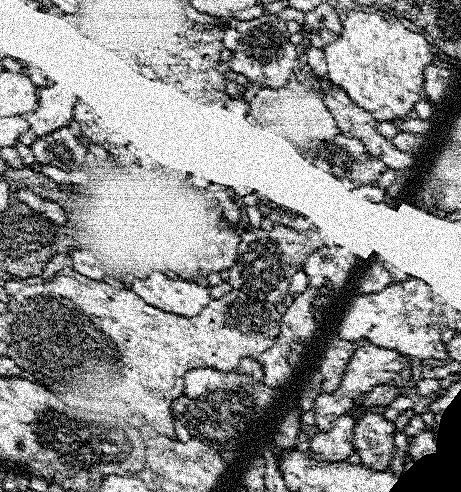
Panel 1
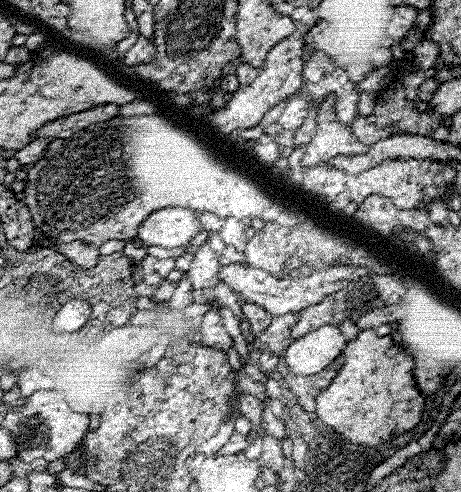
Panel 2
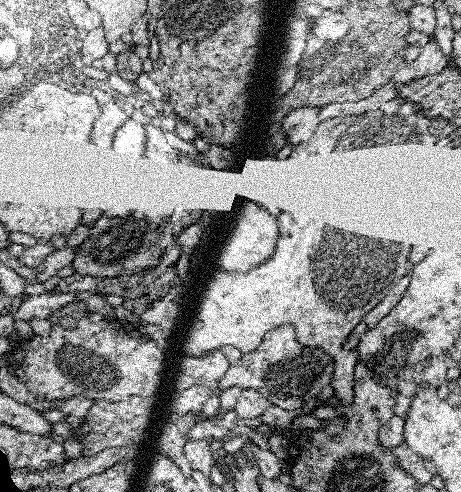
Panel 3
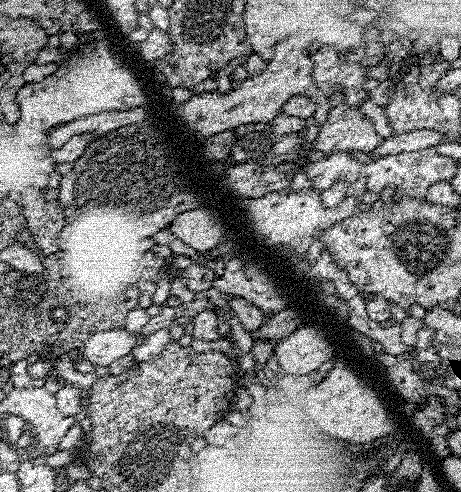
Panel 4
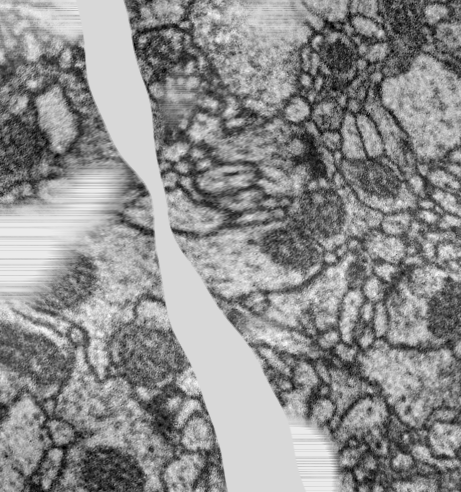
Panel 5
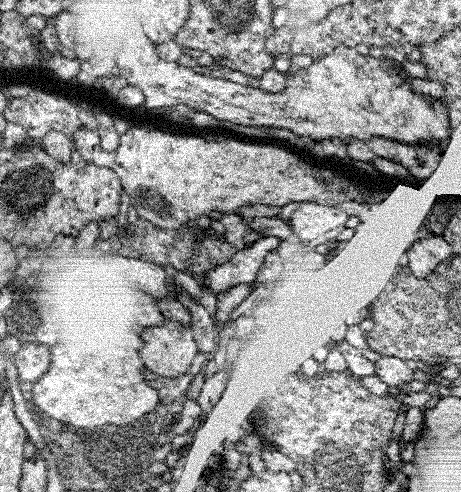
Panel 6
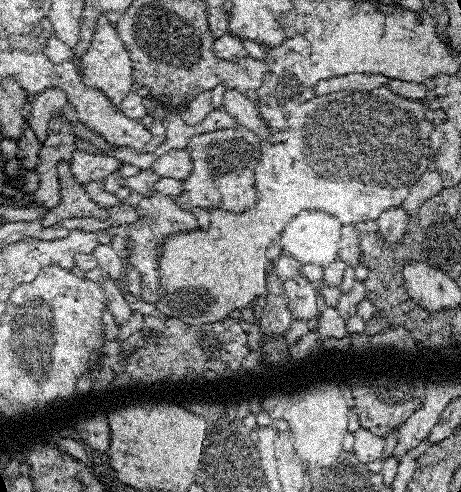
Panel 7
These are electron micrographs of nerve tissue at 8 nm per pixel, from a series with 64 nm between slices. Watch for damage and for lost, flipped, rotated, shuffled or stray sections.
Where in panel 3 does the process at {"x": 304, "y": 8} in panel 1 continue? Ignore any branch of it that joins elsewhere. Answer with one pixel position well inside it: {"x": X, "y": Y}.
{"x": 96, "y": 43}

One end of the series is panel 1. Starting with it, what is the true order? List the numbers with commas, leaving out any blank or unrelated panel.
1, 5, 3, 7, 2, 4, 6

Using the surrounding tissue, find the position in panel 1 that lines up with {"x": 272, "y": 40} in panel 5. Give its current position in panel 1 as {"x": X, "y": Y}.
{"x": 183, "y": 62}

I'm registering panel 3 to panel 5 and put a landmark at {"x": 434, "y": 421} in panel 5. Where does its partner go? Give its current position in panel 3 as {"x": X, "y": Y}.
{"x": 115, "y": 460}

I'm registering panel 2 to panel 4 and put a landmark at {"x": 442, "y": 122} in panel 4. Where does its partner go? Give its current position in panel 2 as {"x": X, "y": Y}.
{"x": 422, "y": 130}

